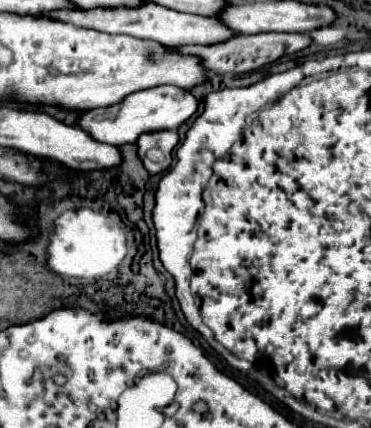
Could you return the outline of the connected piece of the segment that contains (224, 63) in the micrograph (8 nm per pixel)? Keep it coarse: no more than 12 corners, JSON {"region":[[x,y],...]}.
{"region":[[310,34],[234,36],[180,46],[216,74],[244,74],[312,44]]}

